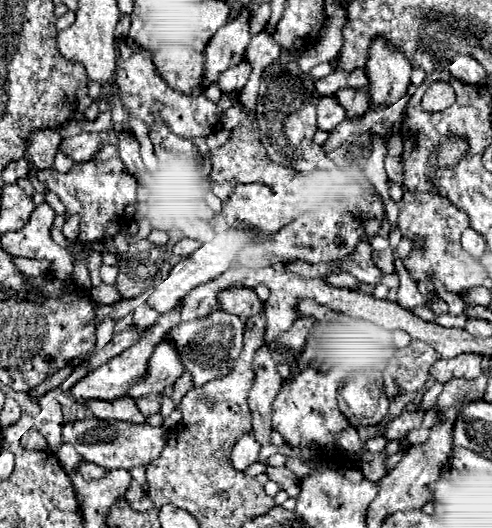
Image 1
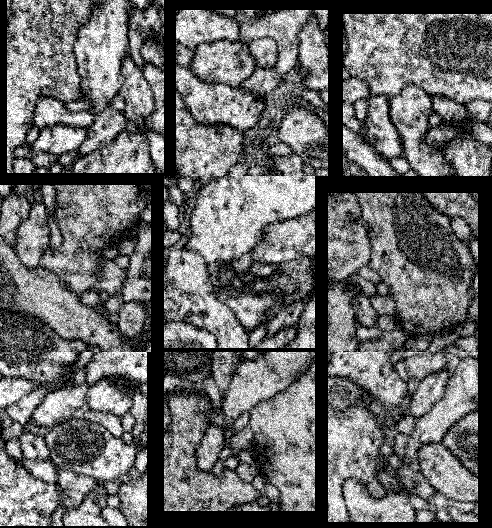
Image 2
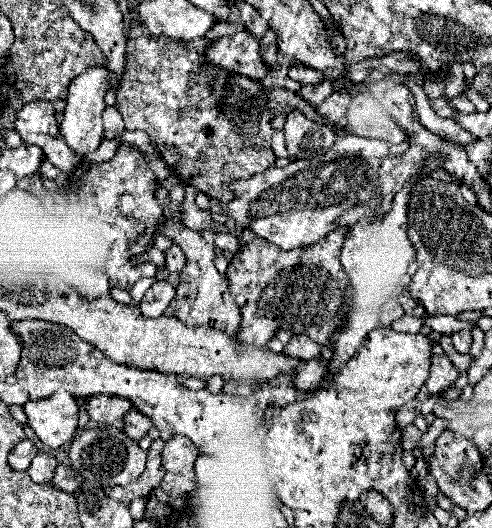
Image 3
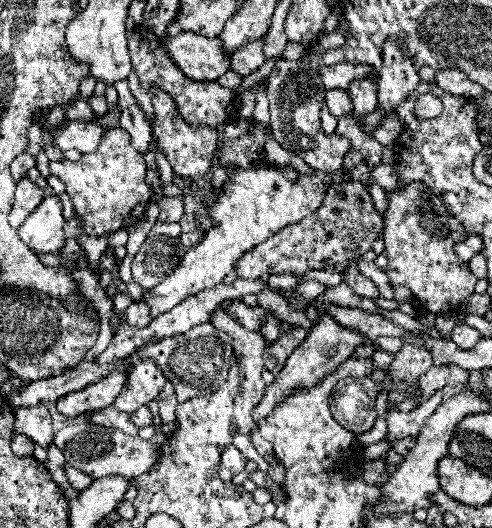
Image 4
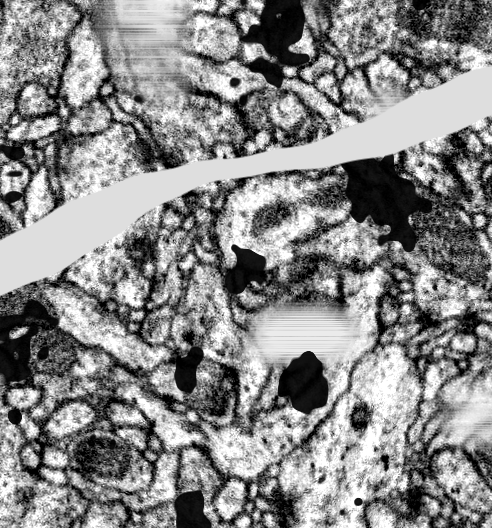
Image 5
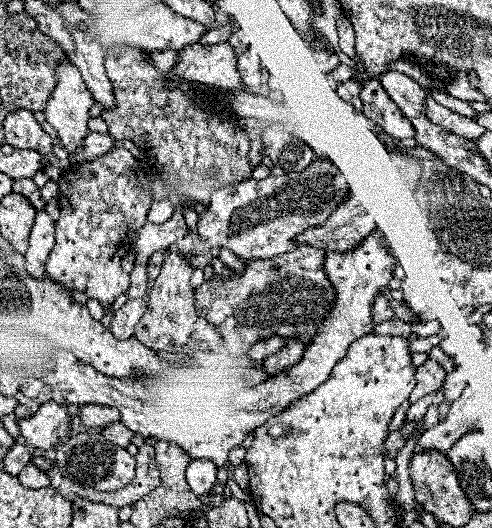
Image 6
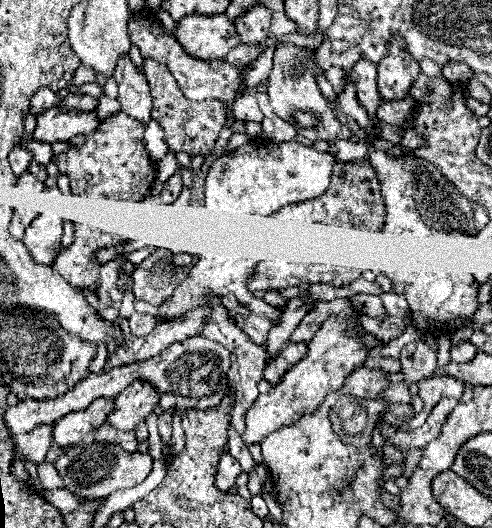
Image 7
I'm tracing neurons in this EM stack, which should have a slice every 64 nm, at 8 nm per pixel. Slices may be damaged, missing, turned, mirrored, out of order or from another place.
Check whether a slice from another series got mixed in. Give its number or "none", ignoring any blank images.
none

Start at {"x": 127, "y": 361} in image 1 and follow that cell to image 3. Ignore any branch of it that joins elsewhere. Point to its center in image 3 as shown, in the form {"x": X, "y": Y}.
{"x": 55, "y": 420}

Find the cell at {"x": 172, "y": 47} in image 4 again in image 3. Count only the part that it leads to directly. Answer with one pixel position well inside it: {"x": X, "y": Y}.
{"x": 240, "y": 54}

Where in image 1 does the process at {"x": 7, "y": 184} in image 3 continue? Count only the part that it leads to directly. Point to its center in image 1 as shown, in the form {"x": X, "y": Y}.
{"x": 17, "y": 170}

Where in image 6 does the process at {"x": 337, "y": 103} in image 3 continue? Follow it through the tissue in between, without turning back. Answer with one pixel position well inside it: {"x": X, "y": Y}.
{"x": 351, "y": 92}

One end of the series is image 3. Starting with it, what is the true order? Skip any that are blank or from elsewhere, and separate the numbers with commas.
3, 6, 5, 2, 7, 4, 1

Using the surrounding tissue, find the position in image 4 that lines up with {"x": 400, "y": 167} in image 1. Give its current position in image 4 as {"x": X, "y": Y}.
{"x": 390, "y": 177}

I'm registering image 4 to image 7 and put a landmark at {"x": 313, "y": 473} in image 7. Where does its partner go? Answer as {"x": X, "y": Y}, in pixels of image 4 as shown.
{"x": 315, "y": 453}

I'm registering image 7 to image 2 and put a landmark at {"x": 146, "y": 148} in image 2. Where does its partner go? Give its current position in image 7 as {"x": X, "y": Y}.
{"x": 141, "y": 133}

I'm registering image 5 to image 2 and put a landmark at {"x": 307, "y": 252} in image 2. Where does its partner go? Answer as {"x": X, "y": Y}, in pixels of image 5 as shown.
{"x": 326, "y": 271}

